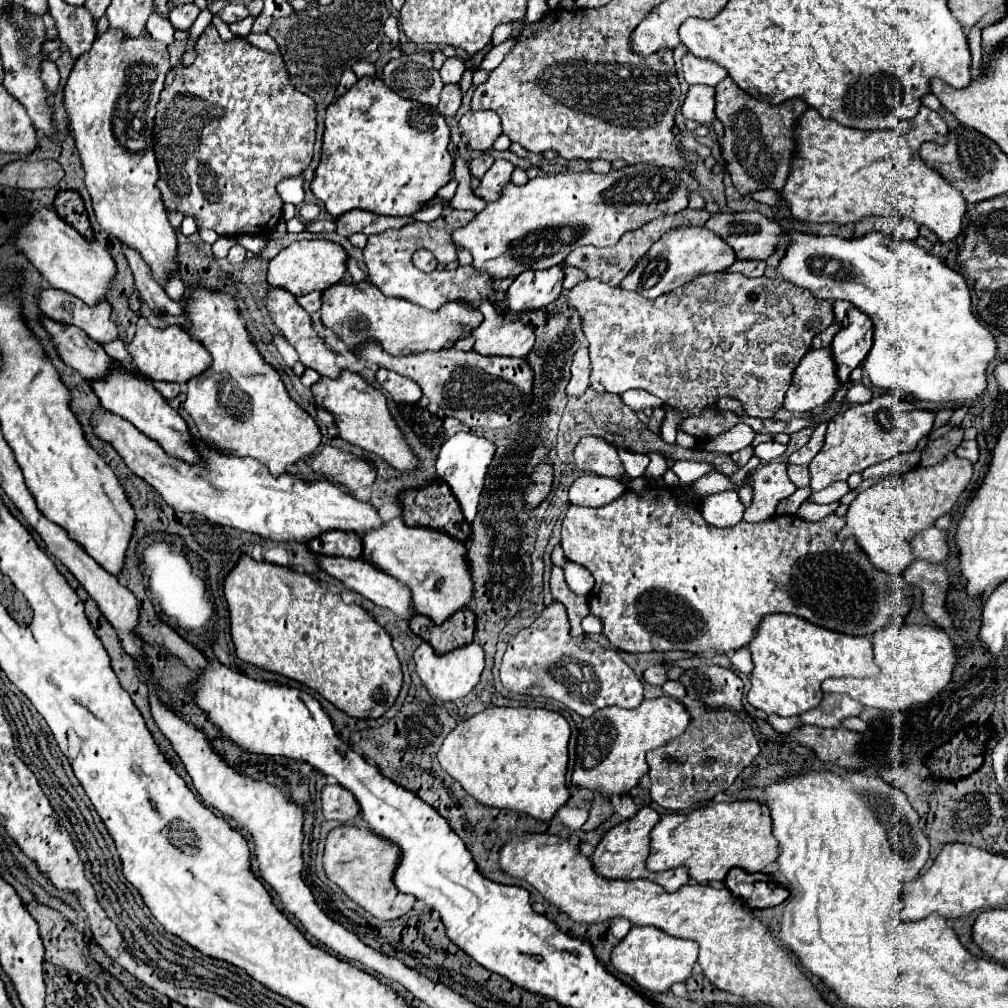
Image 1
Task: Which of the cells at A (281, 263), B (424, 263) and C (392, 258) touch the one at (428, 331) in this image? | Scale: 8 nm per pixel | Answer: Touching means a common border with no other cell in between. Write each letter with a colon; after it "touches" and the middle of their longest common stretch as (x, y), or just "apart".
A: touches (330, 285)
B: apart
C: touches (417, 304)

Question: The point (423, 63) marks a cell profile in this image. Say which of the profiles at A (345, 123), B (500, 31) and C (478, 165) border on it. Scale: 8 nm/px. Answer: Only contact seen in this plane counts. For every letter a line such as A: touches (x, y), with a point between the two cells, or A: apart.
A: touches (404, 97)
B: apart
C: apart

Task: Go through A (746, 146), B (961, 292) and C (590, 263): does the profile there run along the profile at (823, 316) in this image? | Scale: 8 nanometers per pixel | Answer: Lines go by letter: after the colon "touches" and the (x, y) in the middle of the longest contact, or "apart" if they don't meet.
A: apart
B: touches (805, 289)
C: touches (603, 281)

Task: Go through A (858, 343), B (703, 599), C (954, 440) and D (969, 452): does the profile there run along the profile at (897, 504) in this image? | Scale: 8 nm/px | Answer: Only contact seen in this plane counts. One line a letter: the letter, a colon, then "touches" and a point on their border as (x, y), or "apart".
A: apart
B: touches (874, 565)
C: touches (936, 463)
D: touches (963, 457)

